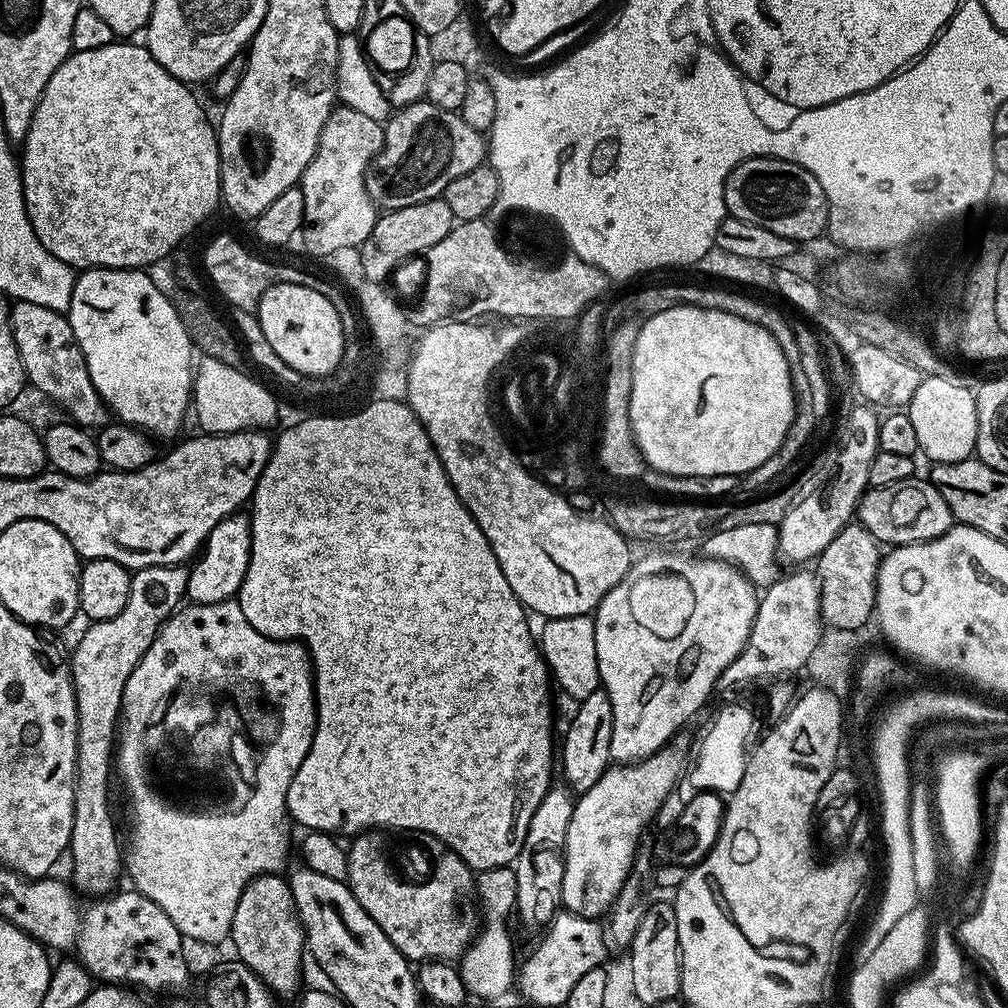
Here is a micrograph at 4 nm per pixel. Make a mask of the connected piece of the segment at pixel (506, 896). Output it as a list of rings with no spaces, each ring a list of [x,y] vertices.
[[[512,866],[503,868],[488,868],[476,876],[476,898],[479,911],[482,913],[482,928],[484,932],[477,931],[474,939],[466,949],[466,955],[459,961],[458,971],[468,987],[469,993],[473,997],[481,996],[484,1000],[496,1000],[499,996],[504,996],[508,992],[508,987],[513,987],[514,973],[517,971],[517,961],[512,961],[512,948],[504,944],[508,940],[508,915],[513,915],[516,906],[516,891],[518,882],[516,881],[516,869]]]

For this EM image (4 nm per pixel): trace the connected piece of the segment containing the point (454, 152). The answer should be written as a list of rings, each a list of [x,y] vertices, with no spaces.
[[[421,102],[407,104],[406,107],[393,111],[384,124],[384,145],[372,161],[364,178],[364,185],[370,194],[372,203],[384,210],[414,206],[418,202],[435,200],[443,197],[446,186],[454,178],[462,178],[486,160],[486,140],[474,126],[466,126],[459,112],[447,112],[438,106]]]

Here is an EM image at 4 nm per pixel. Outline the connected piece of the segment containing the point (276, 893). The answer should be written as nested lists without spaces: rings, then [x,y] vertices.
[[[283,875],[256,876],[242,890],[238,906],[234,910],[234,922],[230,933],[230,944],[236,947],[239,963],[244,964],[273,993],[292,992],[300,984],[300,959],[306,956],[304,928],[296,912],[296,903],[291,886]]]

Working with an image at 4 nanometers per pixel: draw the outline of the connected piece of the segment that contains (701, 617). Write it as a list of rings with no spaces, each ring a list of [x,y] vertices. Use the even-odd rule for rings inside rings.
[[[648,552],[644,557],[633,559],[632,567],[602,598],[594,613],[596,625],[594,626],[594,646],[598,649],[598,674],[602,691],[610,698],[610,706],[614,706],[614,734],[610,737],[610,754],[613,761],[618,764],[635,764],[638,760],[646,759],[659,748],[664,747],[681,731],[680,728],[687,720],[696,716],[696,711],[708,700],[708,695],[719,685],[720,675],[738,658],[738,654],[748,645],[750,630],[754,626],[756,605],[758,603],[758,589],[739,568],[721,560],[709,560],[703,555],[687,556],[684,552]]]

